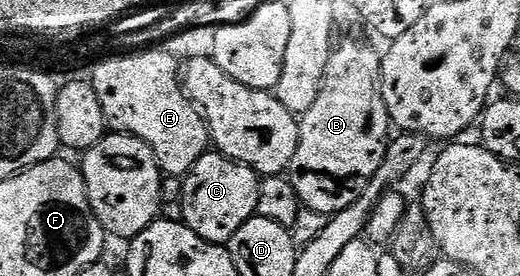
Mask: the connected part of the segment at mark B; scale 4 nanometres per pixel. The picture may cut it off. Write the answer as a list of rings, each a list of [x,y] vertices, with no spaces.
[[[357,39],[338,42],[327,61],[325,80],[315,105],[311,105],[307,114],[300,116],[301,140],[287,175],[292,179],[295,193],[302,204],[312,213],[332,217],[351,205],[361,203],[361,194],[368,189],[369,182],[381,174],[381,166],[385,164],[385,154],[389,152],[391,142],[391,124],[381,88],[382,58],[380,50],[377,52]]]

